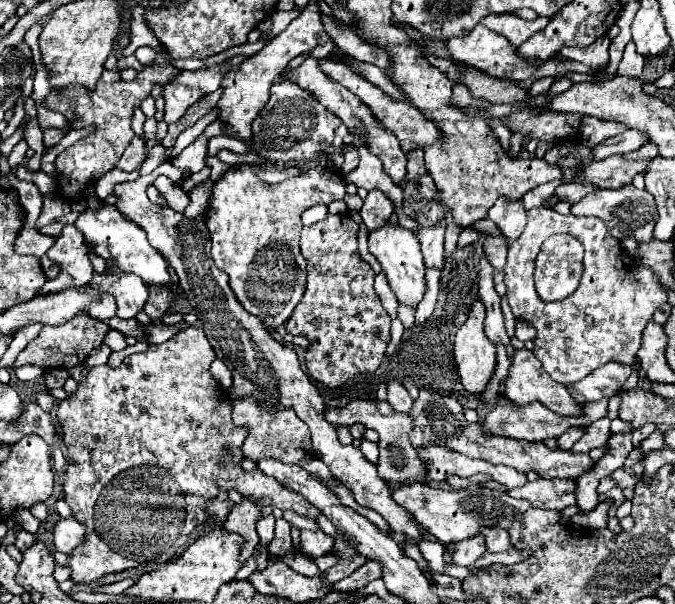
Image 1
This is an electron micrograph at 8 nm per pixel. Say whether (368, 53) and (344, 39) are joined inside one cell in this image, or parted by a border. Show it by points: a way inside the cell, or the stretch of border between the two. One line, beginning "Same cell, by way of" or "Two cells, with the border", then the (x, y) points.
Same cell, by way of (365, 51)

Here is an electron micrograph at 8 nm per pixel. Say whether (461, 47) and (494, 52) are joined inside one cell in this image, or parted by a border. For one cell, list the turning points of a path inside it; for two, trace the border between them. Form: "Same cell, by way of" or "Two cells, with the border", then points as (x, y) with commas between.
Same cell, by way of (478, 52)

